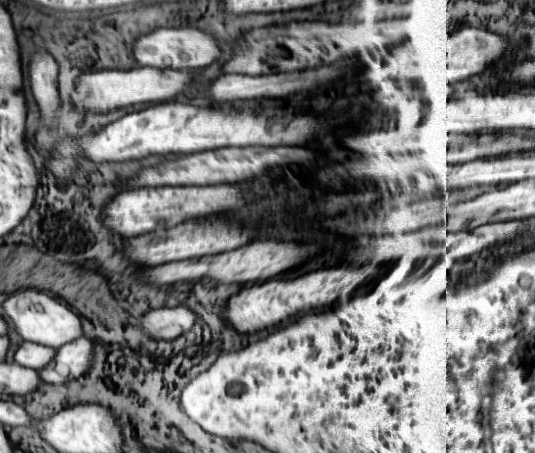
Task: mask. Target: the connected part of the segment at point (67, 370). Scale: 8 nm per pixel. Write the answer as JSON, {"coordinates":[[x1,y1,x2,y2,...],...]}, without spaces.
{"coordinates":[[80,337,58,347,56,357,46,367,38,369,38,375,46,383,62,385,68,379,86,373,90,369,90,363,92,363,92,341]]}

